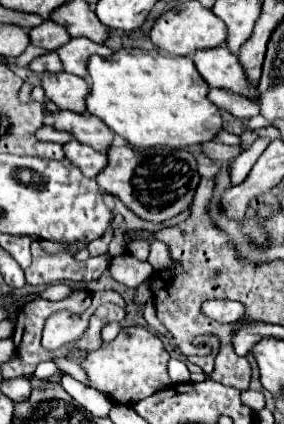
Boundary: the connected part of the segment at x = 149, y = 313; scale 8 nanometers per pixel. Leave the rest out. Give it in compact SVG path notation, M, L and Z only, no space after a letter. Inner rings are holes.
M150 298L148 302L146 302L146 310L144 310L144 318L146 318L146 322L158 332L158 334L162 334L162 336L166 336L166 338L170 338L170 334L168 334L168 330L160 324L160 320L158 320L158 316L156 316L156 306L154 306L154 300Z

